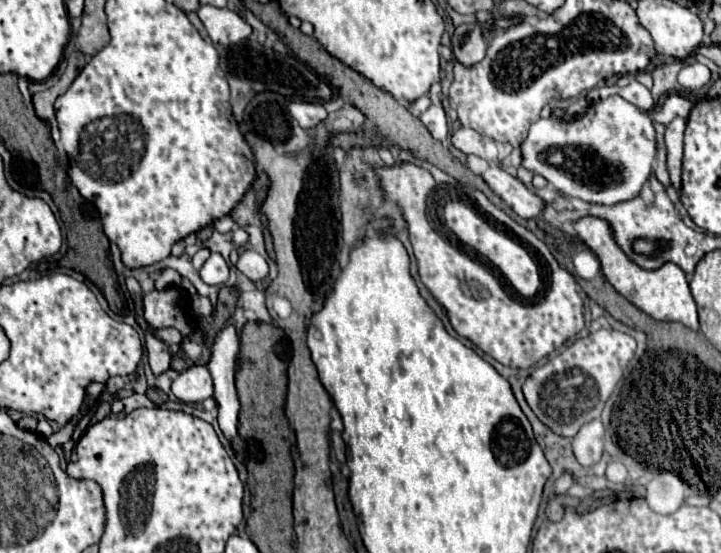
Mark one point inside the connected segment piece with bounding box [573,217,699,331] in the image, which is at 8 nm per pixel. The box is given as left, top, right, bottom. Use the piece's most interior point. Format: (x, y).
(664, 294)

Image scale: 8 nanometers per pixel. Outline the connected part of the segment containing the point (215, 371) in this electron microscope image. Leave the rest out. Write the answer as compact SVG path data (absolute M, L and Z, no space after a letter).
M227 321L213 341L207 367L213 377L213 397L217 403L217 421L229 445L237 437L237 415L239 415L239 401L237 401L235 381L233 381L237 353L239 353L237 327L231 321Z

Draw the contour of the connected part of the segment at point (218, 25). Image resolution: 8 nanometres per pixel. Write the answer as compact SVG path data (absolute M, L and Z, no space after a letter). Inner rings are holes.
M201 5L197 11L213 43L233 45L251 35L251 27L231 9L217 9L211 5Z

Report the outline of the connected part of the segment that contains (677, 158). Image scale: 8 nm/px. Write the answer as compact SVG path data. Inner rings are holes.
M675 117L665 127L665 145L667 145L667 167L673 185L679 189L681 183L681 157L683 157L683 133L685 133L685 119Z

